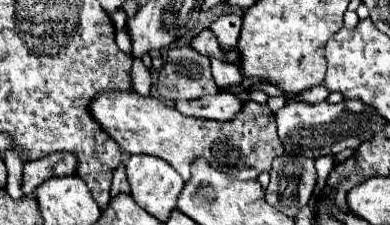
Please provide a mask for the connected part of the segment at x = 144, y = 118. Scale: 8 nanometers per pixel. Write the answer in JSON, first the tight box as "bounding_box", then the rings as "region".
{"bounding_box":[90,92,284,182],"region":[[[102,92],[90,104],[90,112],[122,150],[166,160],[184,182],[190,180],[190,164],[196,158],[204,158],[212,168],[228,172],[238,180],[256,180],[258,174],[270,172],[272,160],[284,152],[276,134],[276,118],[266,104],[246,102],[234,120],[216,122],[188,118],[158,98],[142,98],[138,92]]]}

